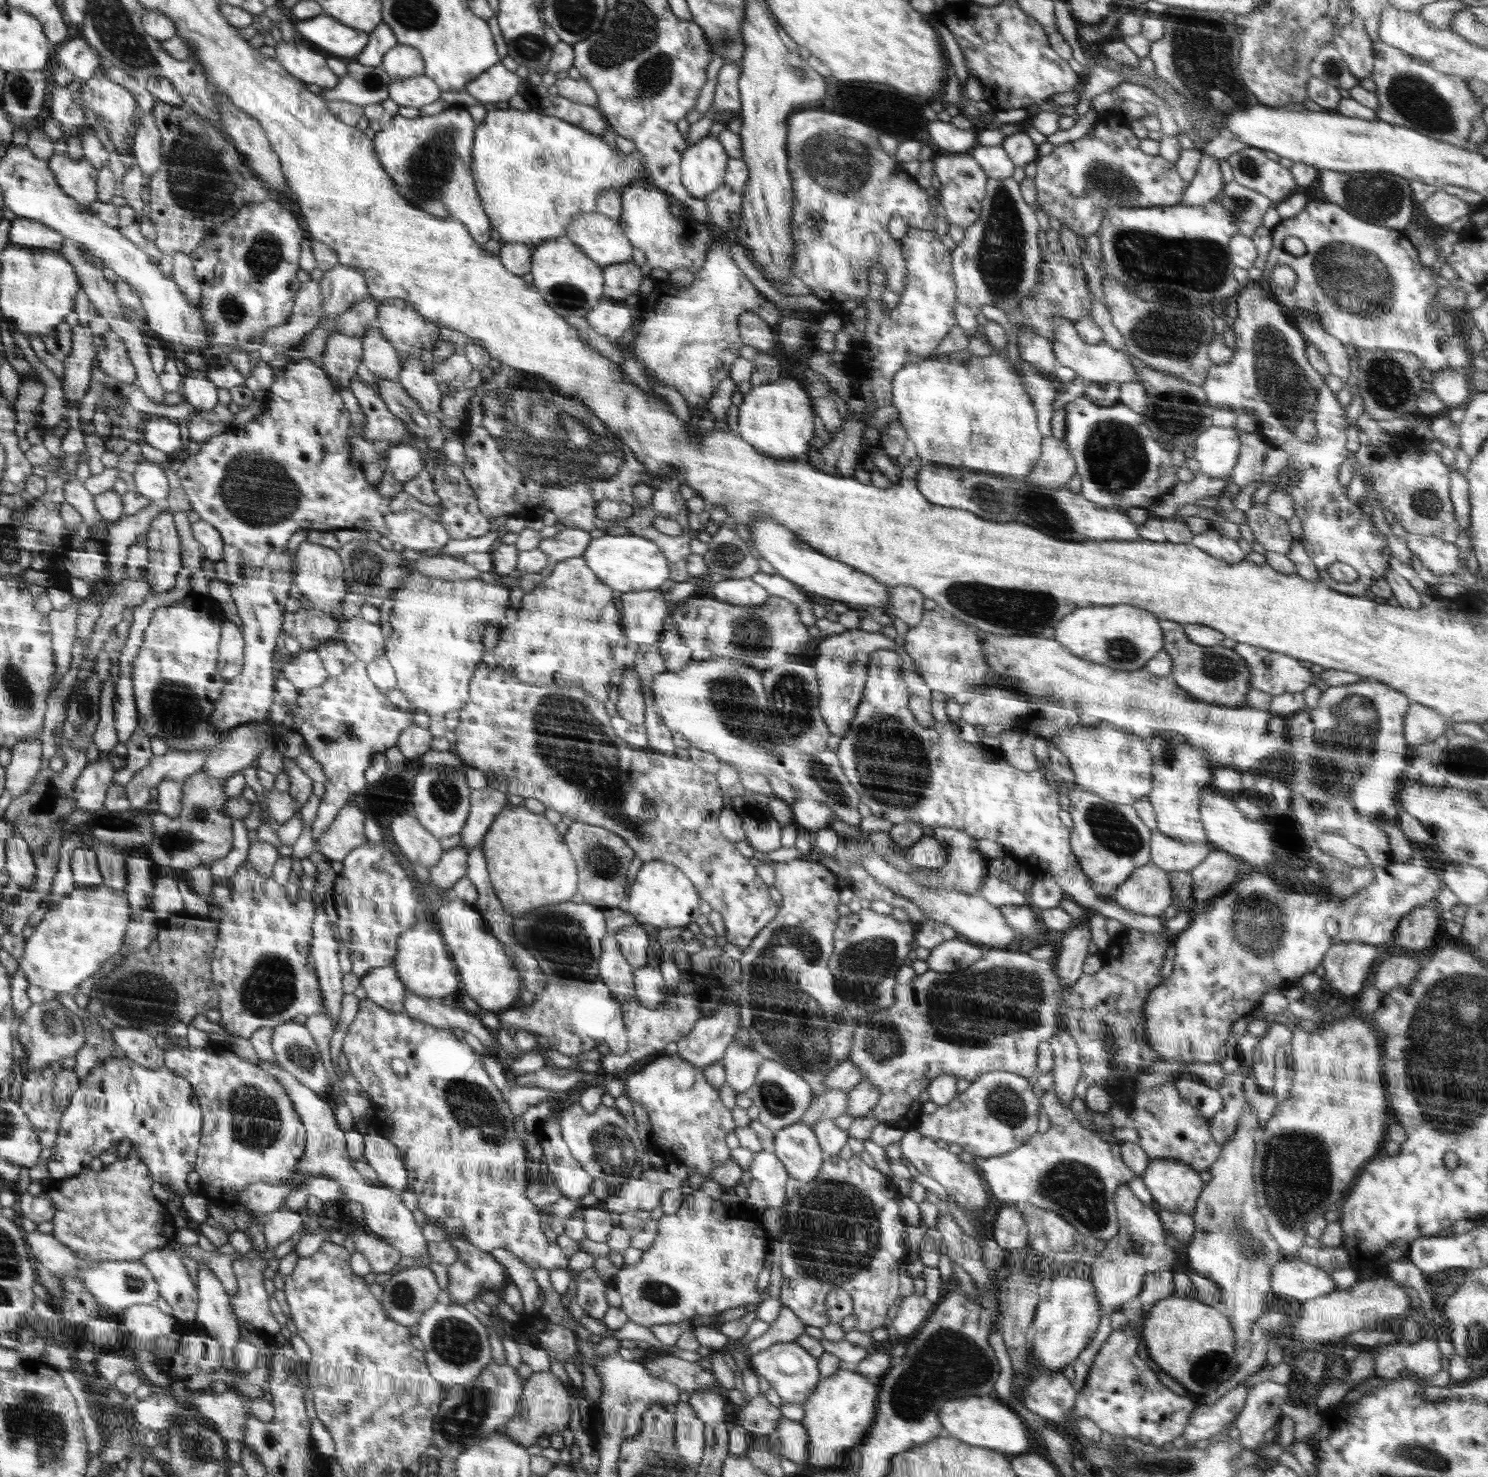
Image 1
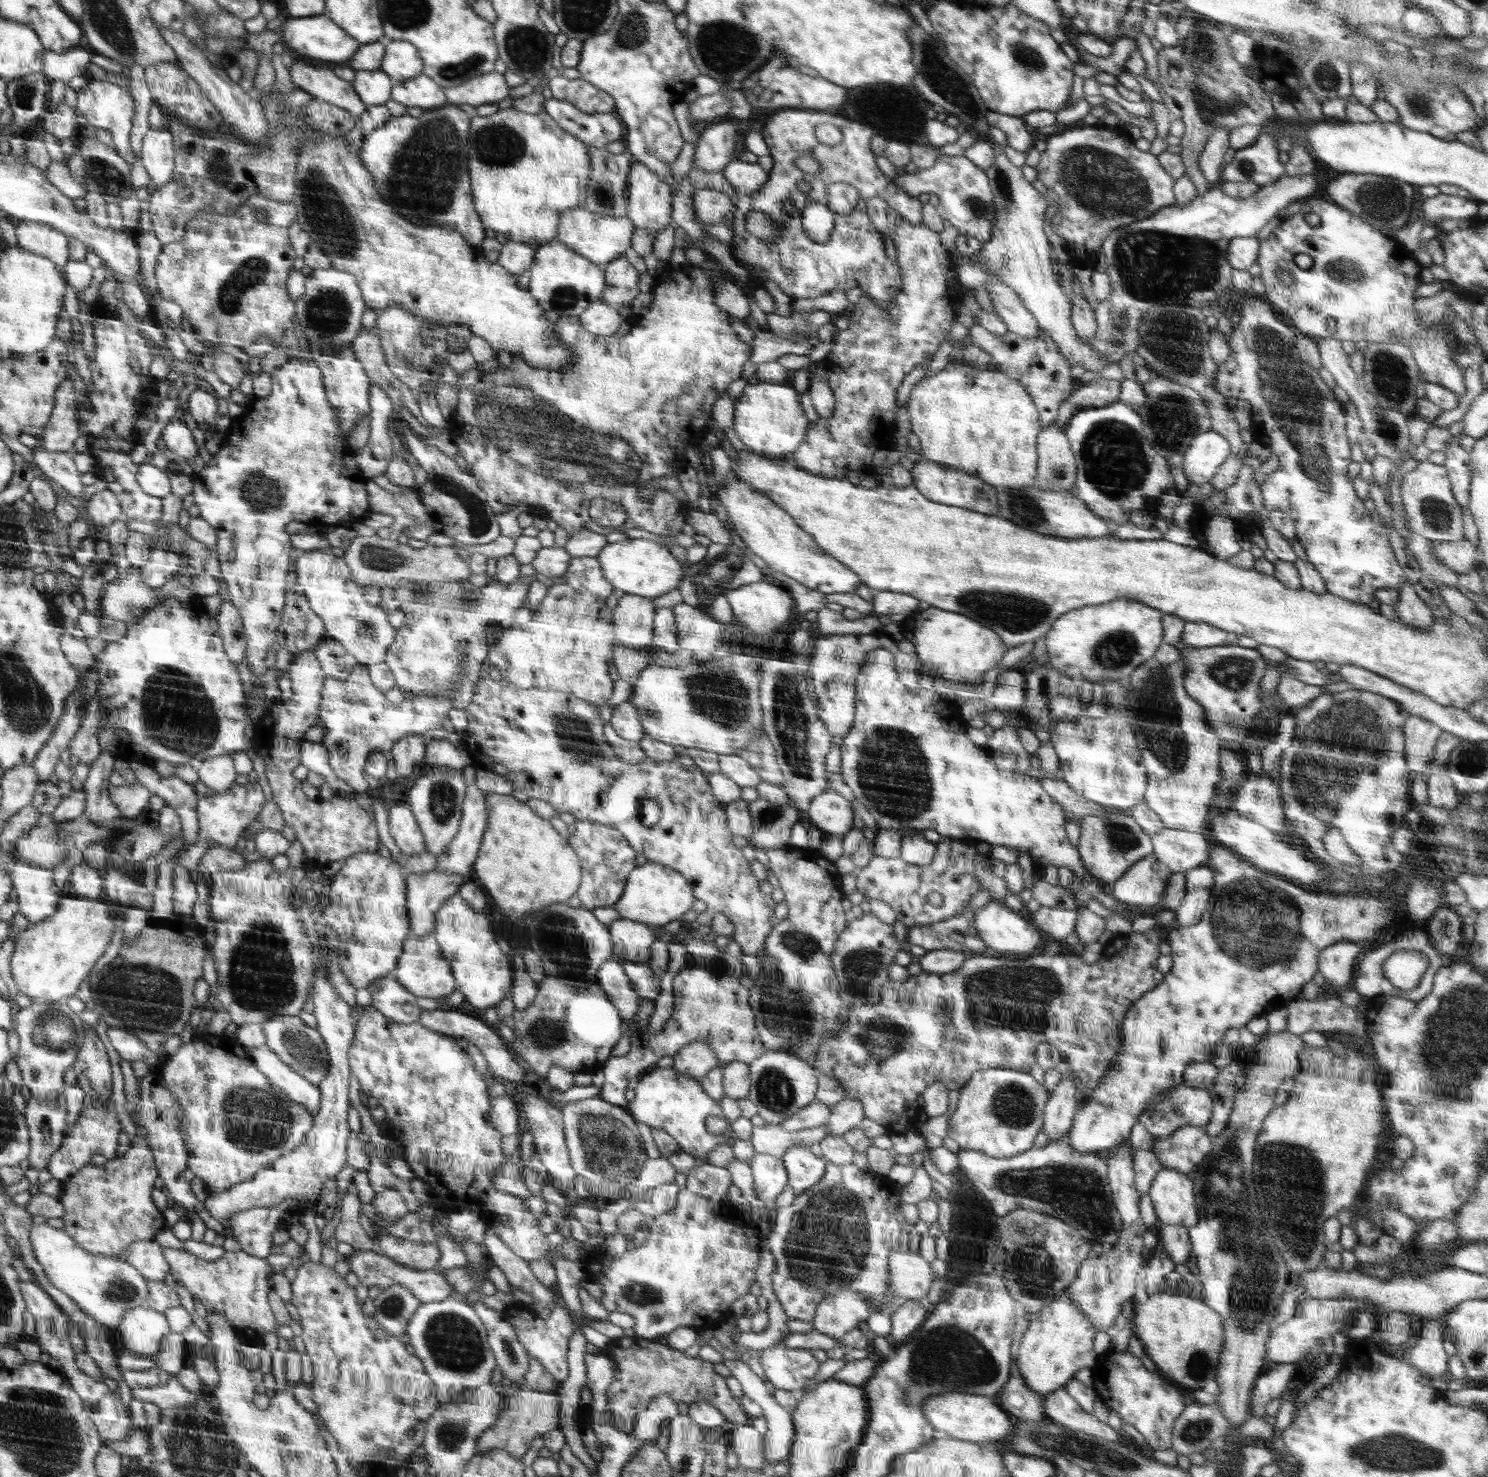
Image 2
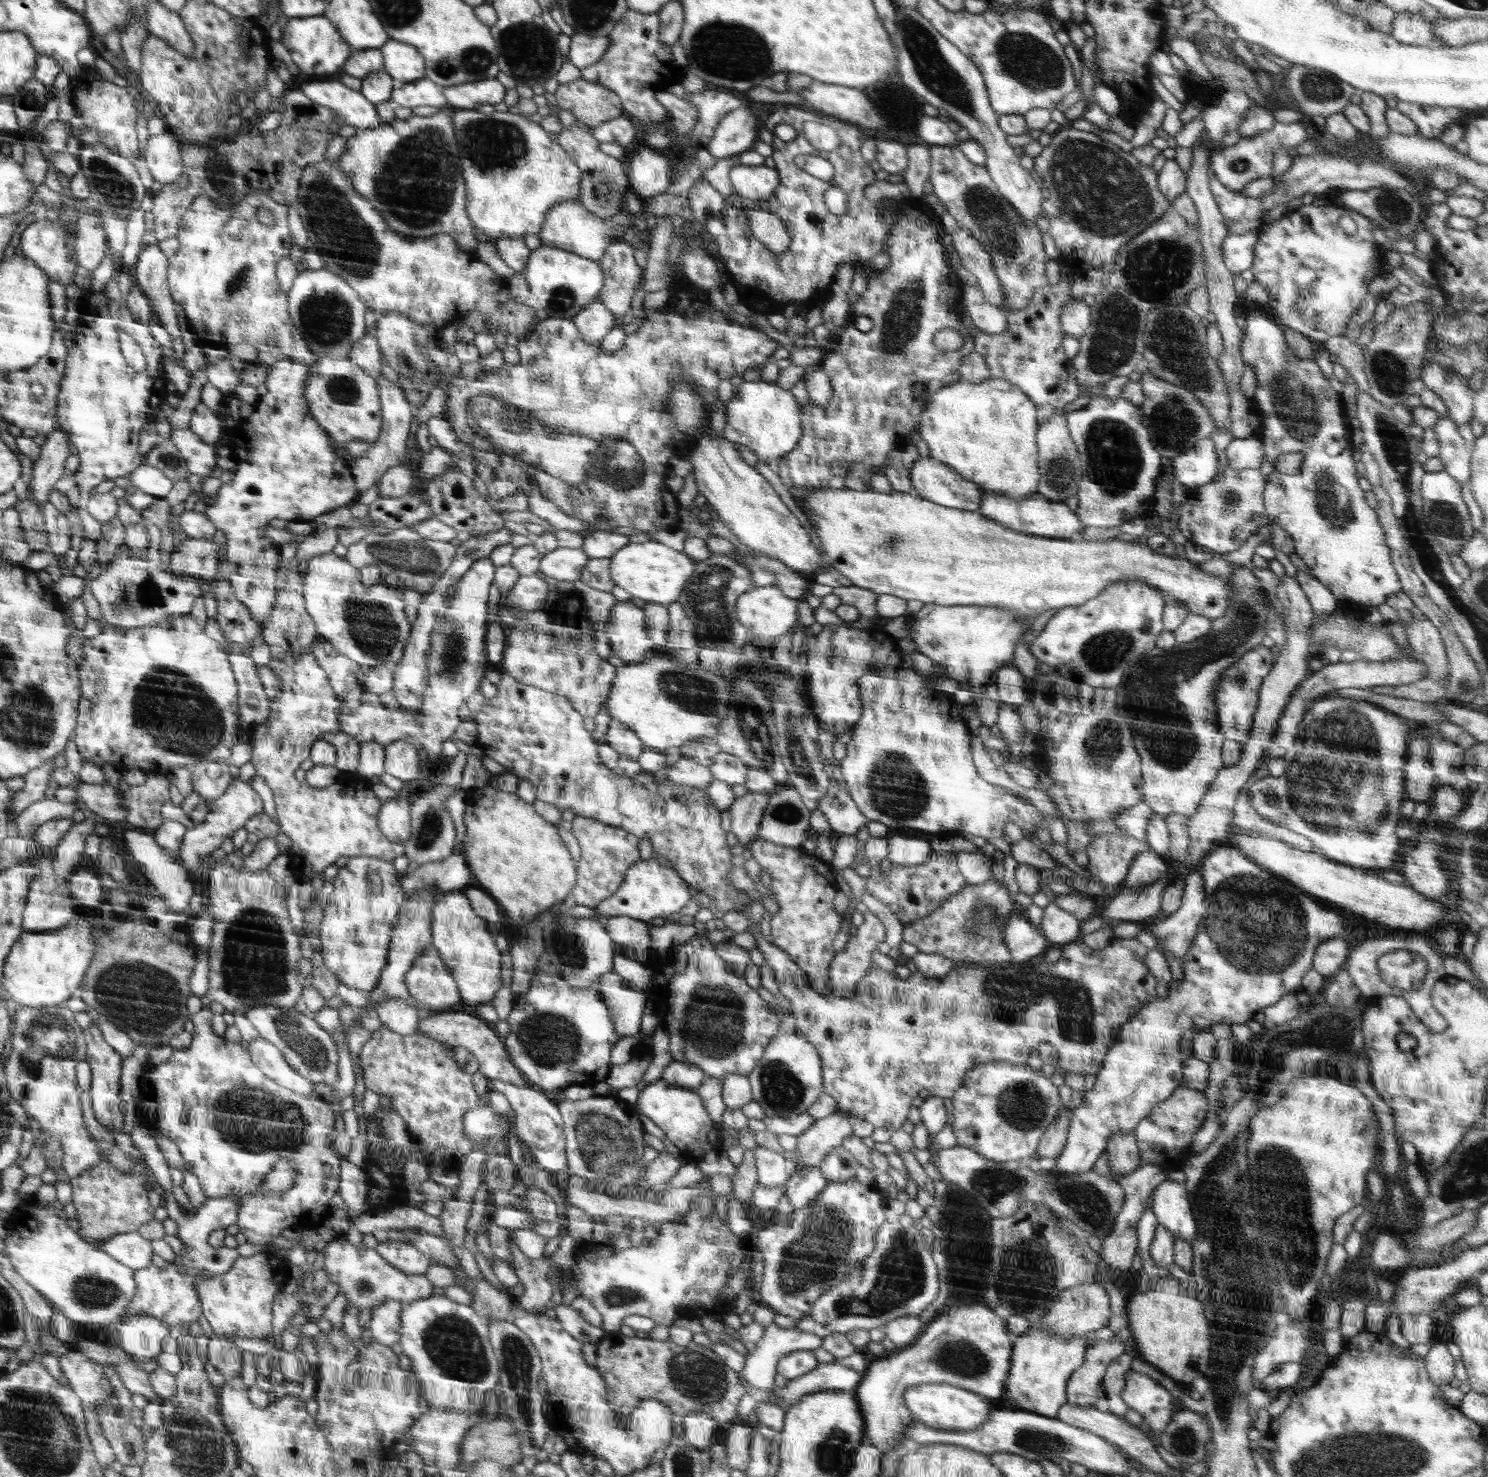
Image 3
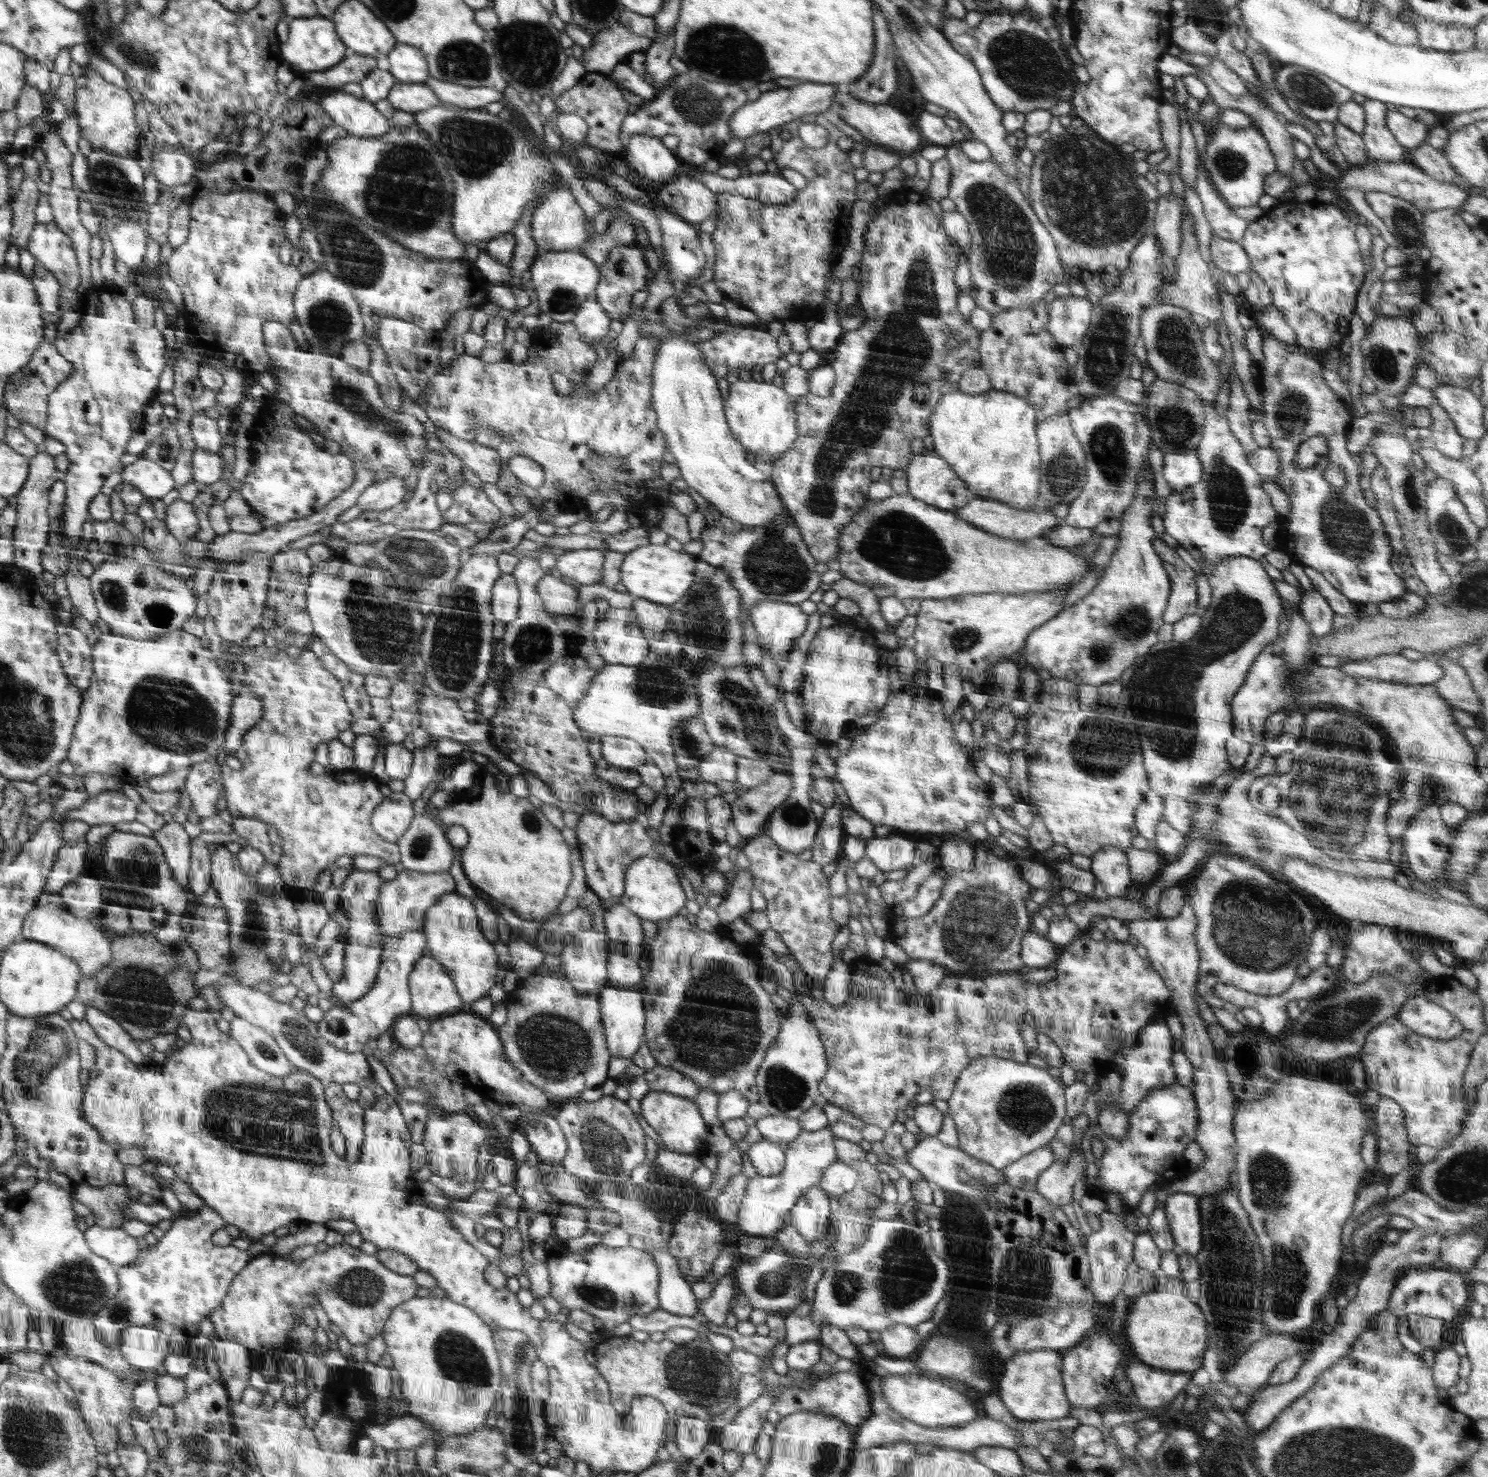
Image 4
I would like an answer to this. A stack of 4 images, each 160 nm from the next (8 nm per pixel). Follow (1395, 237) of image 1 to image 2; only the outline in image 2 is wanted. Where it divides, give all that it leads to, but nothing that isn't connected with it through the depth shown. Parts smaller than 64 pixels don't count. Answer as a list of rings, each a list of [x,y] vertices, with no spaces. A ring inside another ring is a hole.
[[[1304,200],[1300,210],[1286,219],[1283,218],[1270,236],[1260,241],[1258,266],[1262,273],[1260,279],[1265,285],[1263,300],[1270,304],[1280,316],[1296,331],[1311,338],[1335,338],[1336,341],[1359,342],[1365,340],[1372,344],[1388,342],[1390,336],[1398,342],[1410,344],[1414,360],[1419,365],[1423,382],[1433,382],[1450,392],[1454,392],[1459,399],[1466,394],[1463,369],[1458,366],[1455,356],[1450,353],[1448,346],[1448,332],[1444,323],[1427,329],[1418,320],[1418,314],[1414,310],[1414,294],[1416,287],[1421,285],[1421,266],[1415,258],[1414,252],[1410,252],[1406,246],[1397,242],[1394,238],[1380,233],[1379,229],[1370,226],[1359,216],[1354,216],[1349,210],[1338,206],[1336,203],[1324,202],[1324,200]],[[1306,214],[1318,214],[1320,223],[1318,226],[1310,226],[1306,223]],[[1298,254],[1306,254],[1313,260],[1310,268],[1302,269],[1294,262]],[[1284,269],[1293,278],[1292,285],[1284,285],[1279,280],[1279,271]]]

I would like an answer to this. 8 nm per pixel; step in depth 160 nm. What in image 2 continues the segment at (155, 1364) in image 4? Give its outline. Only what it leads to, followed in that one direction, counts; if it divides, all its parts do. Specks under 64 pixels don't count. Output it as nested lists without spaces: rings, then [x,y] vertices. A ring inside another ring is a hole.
[[[145,1305],[126,1312],[118,1327],[126,1350],[138,1355],[157,1354],[163,1338],[171,1332],[164,1313]]]

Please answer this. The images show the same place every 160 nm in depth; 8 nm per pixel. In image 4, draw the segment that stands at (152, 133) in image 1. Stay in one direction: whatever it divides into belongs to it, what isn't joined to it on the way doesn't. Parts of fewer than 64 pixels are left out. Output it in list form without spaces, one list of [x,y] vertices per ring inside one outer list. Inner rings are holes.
[[[181,147],[152,153],[151,170],[166,187],[188,184],[197,166],[198,162]]]

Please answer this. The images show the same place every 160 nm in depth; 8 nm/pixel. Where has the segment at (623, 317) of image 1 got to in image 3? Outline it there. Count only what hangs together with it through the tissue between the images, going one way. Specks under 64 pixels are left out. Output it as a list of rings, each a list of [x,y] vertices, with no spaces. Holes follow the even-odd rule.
[[[596,299],[573,318],[581,338],[598,345],[615,328],[615,318],[604,304]]]

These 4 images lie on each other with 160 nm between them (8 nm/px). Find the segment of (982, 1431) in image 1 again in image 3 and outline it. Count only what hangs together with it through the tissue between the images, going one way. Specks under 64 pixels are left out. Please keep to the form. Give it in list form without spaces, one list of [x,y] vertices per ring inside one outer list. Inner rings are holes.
[[[944,1382],[910,1386],[903,1393],[903,1399],[915,1420],[942,1430],[974,1430],[988,1420],[991,1411],[985,1397]]]

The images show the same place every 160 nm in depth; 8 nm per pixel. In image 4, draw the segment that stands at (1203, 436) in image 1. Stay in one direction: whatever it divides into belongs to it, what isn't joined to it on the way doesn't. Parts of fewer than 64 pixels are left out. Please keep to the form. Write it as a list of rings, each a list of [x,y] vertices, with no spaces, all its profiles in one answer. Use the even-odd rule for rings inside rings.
[[[1194,450],[1184,453],[1165,454],[1163,477],[1178,493],[1200,482],[1203,475],[1201,460]]]

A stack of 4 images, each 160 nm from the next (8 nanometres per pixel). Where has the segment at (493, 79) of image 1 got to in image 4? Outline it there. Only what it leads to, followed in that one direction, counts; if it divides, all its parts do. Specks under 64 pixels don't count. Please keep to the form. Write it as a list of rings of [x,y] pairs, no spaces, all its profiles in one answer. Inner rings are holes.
[[[430,76],[426,84],[431,87],[434,94],[440,99],[441,104],[465,108],[480,108],[490,102],[503,99],[503,95],[495,88],[487,86],[467,87],[461,83],[444,82]]]

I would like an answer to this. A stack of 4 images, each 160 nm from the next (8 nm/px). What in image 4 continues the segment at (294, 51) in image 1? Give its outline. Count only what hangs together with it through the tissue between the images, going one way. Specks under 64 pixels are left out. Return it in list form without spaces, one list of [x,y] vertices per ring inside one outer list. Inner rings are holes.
[[[340,89],[322,92],[318,103],[335,124],[345,128],[350,135],[380,137],[393,128],[374,103]]]

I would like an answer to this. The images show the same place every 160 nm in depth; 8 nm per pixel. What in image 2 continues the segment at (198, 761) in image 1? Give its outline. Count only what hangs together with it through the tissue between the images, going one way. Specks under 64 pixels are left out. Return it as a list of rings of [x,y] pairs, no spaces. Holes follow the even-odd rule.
[[[138,781],[121,787],[109,783],[108,794],[120,810],[120,817],[128,818],[134,818],[141,814],[152,796],[146,790],[146,786]]]

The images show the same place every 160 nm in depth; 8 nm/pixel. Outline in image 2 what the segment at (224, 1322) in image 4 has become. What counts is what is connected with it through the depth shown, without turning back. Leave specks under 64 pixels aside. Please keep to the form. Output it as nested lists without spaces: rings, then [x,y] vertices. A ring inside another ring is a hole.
[[[170,1248],[162,1250],[165,1259],[169,1261],[174,1281],[180,1281],[184,1289],[196,1295],[208,1313],[220,1313],[234,1328],[250,1328],[258,1332],[258,1336],[264,1332],[278,1334],[279,1324],[276,1324],[276,1318],[268,1306],[268,1282],[272,1276],[272,1268],[264,1258],[237,1251],[226,1252],[220,1260],[207,1262],[186,1251]],[[374,1251],[352,1252],[352,1254],[344,1256],[344,1260],[349,1262],[350,1272],[354,1272],[358,1276],[359,1285],[367,1288],[377,1287],[383,1291],[392,1289],[394,1286],[404,1286],[421,1303],[442,1301],[449,1298],[454,1292],[453,1287],[450,1286],[445,1276],[440,1274],[440,1271],[419,1271],[412,1267],[403,1266],[401,1263],[394,1262],[392,1258],[387,1258]]]

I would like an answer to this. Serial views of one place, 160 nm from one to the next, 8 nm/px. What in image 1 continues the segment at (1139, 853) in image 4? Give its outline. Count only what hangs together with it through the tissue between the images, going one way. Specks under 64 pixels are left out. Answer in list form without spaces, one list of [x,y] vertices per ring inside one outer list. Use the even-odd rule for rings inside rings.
[[[1151,863],[1139,867],[1112,896],[1122,908],[1162,918],[1173,902],[1173,890],[1166,871]]]

